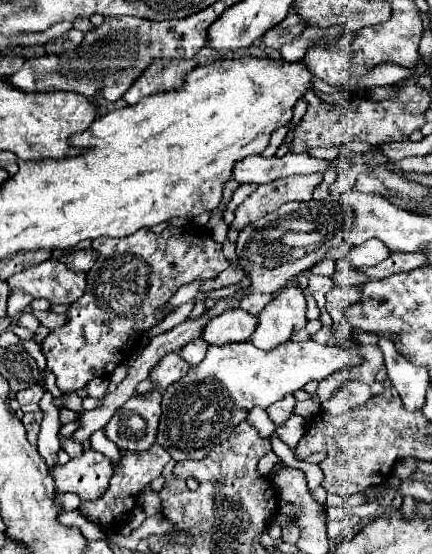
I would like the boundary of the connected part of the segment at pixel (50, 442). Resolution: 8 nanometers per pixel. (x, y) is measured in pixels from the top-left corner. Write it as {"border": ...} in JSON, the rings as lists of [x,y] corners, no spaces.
{"border":[[[46,391],[44,397],[40,399],[38,407],[44,411],[44,419],[42,419],[42,427],[40,427],[40,437],[38,437],[38,453],[44,457],[48,469],[58,465],[58,451],[60,451],[60,443],[58,443],[58,407],[52,403],[52,393]]]}

